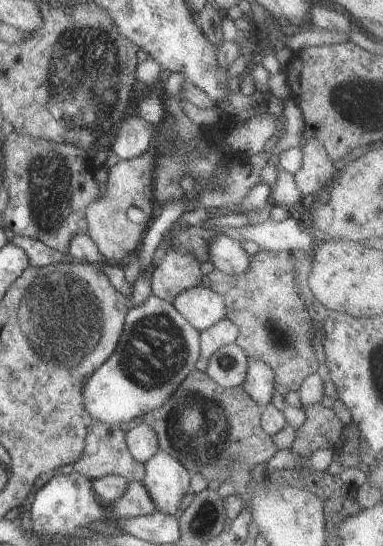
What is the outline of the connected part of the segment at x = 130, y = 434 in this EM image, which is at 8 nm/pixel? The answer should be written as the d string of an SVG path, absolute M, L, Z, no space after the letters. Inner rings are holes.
M139 420L126 427L126 442L131 455L143 465L160 450L156 431Z

